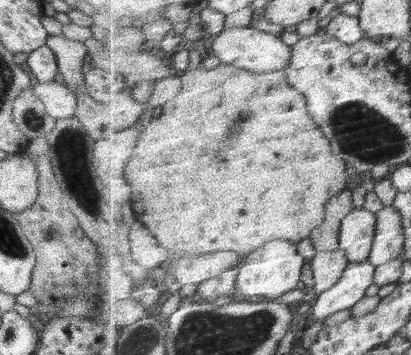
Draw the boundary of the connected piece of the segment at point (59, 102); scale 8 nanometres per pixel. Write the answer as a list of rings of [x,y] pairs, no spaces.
[[[50,80],[38,82],[36,86],[32,86],[32,89],[34,89],[35,96],[38,96],[45,106],[46,112],[55,120],[75,116],[76,95],[66,85]]]

